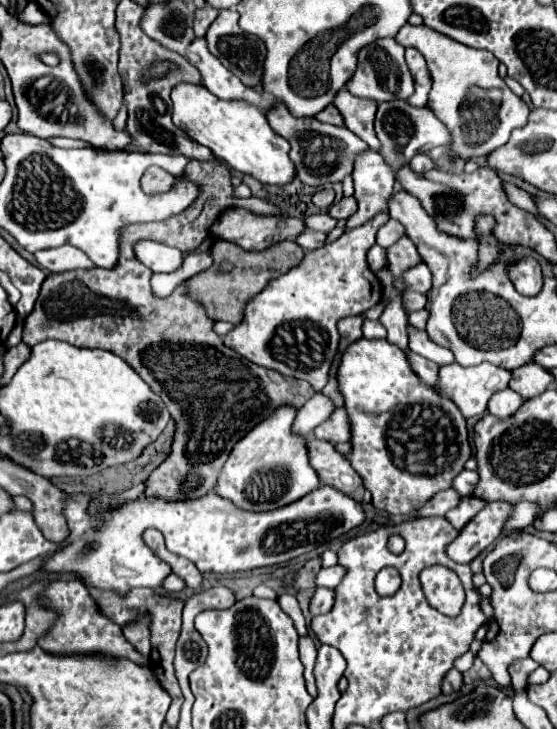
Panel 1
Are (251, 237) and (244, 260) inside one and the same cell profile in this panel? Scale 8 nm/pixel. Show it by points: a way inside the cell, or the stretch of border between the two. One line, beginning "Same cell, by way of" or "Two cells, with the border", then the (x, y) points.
Two cells, with the border (214, 239), (220, 238), (231, 241), (240, 245), (242, 249), (257, 252), (268, 250), (270, 247), (276, 246), (285, 240), (296, 240)

